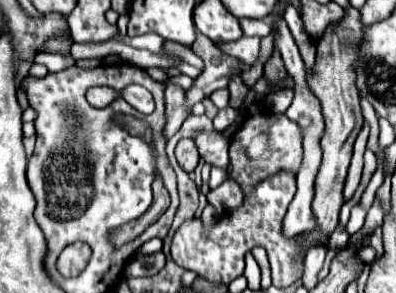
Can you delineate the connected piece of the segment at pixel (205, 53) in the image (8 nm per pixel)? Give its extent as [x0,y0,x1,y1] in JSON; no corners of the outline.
[186,33,242,107]

